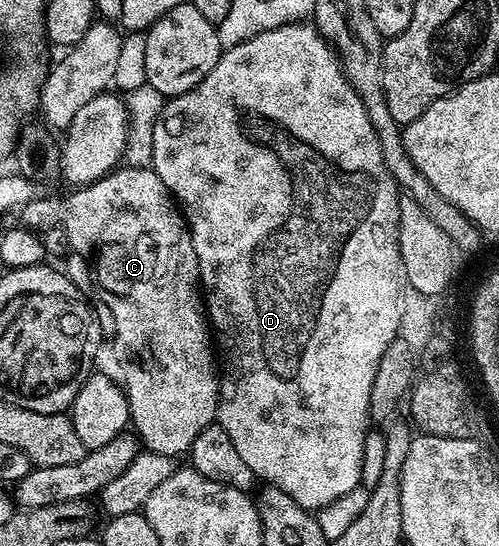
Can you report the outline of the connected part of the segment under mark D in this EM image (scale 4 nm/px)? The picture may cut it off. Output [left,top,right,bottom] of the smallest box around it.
[150,21,407,513]

